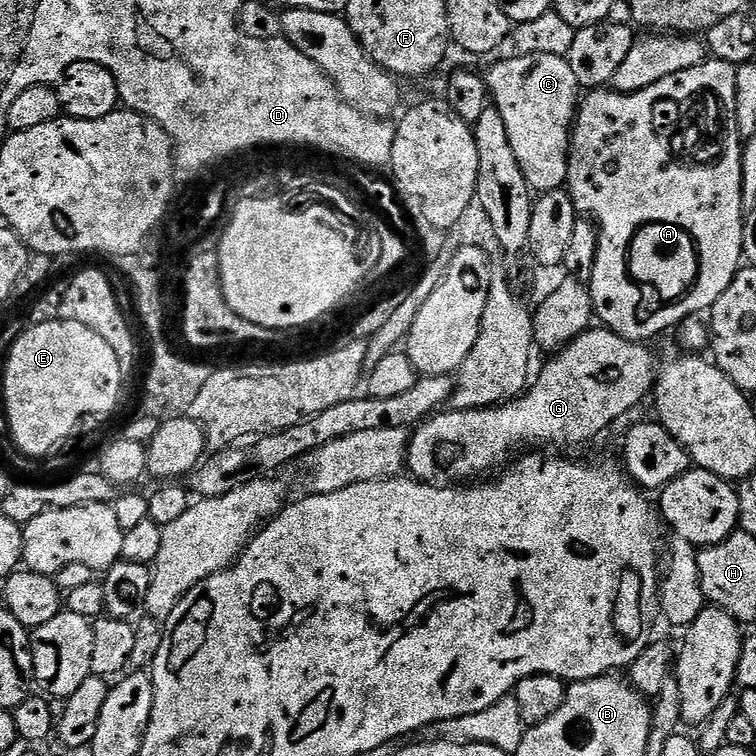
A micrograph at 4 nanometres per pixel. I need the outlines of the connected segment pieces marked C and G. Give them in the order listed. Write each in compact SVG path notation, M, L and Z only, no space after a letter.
M518 54L495 61L495 65L485 73L485 84L494 106L505 119L510 144L518 158L524 177L533 193L543 194L563 189L568 179L568 148L571 144L571 128L580 100L580 81L574 76L569 59L558 55Z
M589 327L587 332L549 355L552 357L545 362L544 369L537 376L535 373L530 387L515 400L490 408L471 408L465 412L442 410L425 419L411 433L408 441L407 471L423 484L460 486L483 477L480 475L491 468L499 469L507 465L513 459L512 451L523 444L565 444L568 448L576 448L579 444L590 443L615 420L622 419L647 396L649 399L653 395L658 363L655 354L648 348L651 347L647 343L635 344L632 340L614 334L609 328Z

